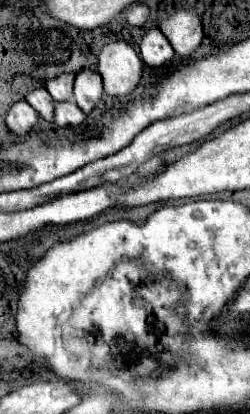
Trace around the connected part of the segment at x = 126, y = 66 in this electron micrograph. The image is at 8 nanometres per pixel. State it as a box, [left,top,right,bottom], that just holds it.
[98,41,142,97]

